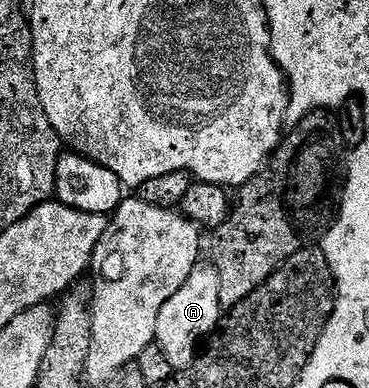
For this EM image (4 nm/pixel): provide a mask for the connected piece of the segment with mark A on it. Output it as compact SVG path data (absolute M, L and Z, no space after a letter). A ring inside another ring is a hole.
M199 264L192 276L184 280L180 292L160 308L160 320L156 320L156 344L168 356L175 372L187 370L199 353L198 341L209 339L218 329L224 317L224 307L220 304L220 280L213 265Z

